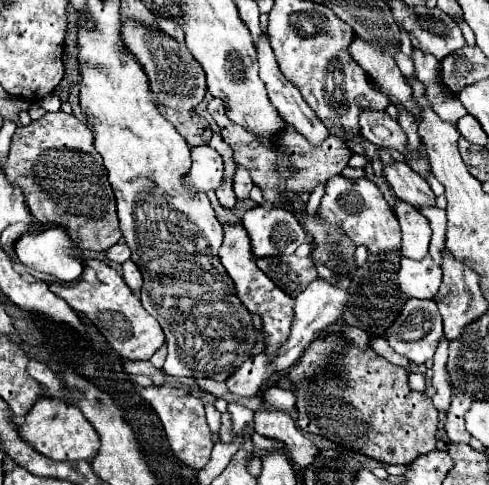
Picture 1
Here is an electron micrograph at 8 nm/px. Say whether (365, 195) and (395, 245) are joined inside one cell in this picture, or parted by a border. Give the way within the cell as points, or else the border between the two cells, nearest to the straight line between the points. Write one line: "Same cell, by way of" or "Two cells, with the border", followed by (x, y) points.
Same cell, by way of (382, 221)

